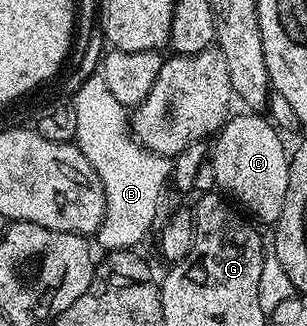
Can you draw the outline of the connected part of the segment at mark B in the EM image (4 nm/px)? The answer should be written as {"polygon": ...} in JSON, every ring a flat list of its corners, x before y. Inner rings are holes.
{"polygon":[[100,73,88,76,79,85,78,92,72,98,72,105,76,109,76,145,84,153,84,157,88,157,92,169,96,169,106,194,106,218,96,232,96,240,106,253,137,248,137,243,149,233,150,226,158,215,158,198,162,195,162,186,165,183,167,186,172,175,171,160,148,150,134,138,132,119,127,108,116,101,116,97,112,97,112,89,108,89]]}

